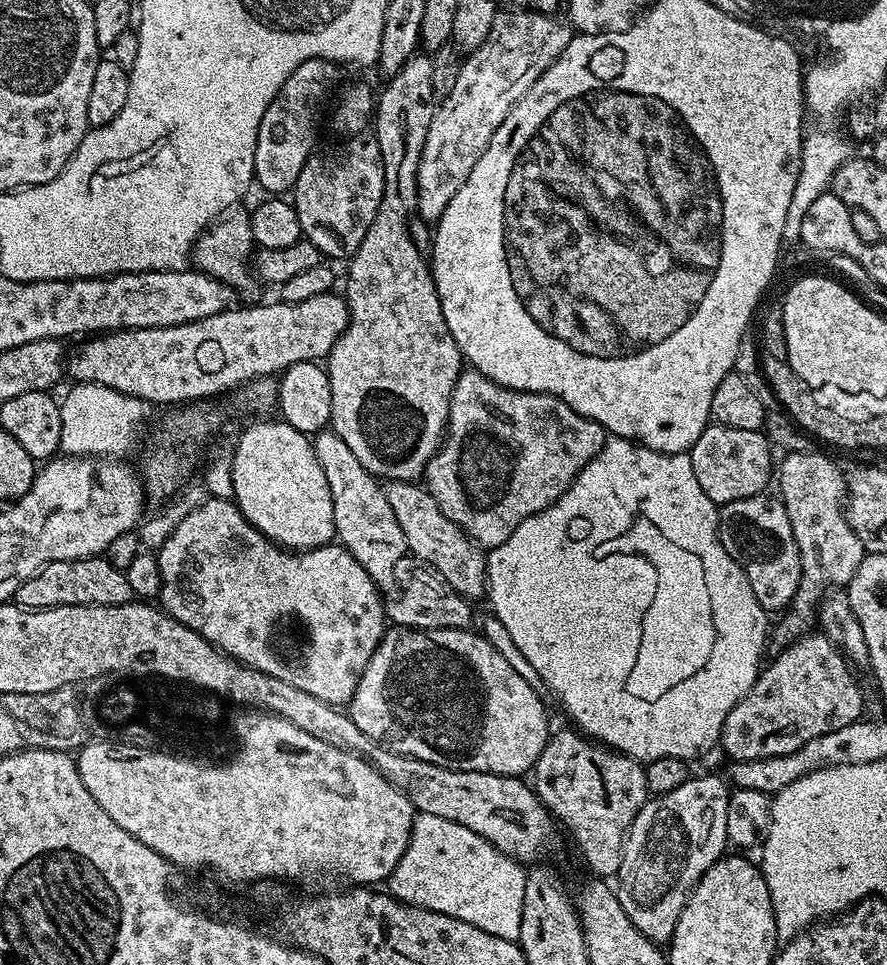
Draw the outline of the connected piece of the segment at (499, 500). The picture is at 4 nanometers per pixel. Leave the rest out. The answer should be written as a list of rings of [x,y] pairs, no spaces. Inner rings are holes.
[[[464,370],[461,371],[460,377],[456,380],[456,389],[452,395],[450,410],[448,411],[446,435],[424,468],[422,480],[426,485],[426,491],[434,498],[438,510],[442,510],[442,514],[446,514],[446,518],[450,518],[450,522],[457,524],[481,548],[491,550],[502,546],[502,542],[506,542],[506,538],[510,538],[510,534],[514,534],[514,530],[518,530],[518,526],[522,522],[526,522],[526,518],[549,508],[576,481],[576,475],[600,453],[605,439],[606,433],[601,424],[585,416],[579,416],[571,406],[556,396],[551,396],[545,392],[519,392],[513,388],[501,388],[490,378],[483,376],[481,372]]]

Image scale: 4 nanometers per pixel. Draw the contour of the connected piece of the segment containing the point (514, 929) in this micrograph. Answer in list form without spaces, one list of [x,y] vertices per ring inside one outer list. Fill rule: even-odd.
[[[420,814],[412,821],[412,835],[402,854],[398,866],[386,881],[386,888],[402,904],[411,904],[414,908],[425,908],[462,922],[486,930],[498,938],[519,941],[522,930],[522,902],[526,894],[526,868],[519,860],[514,860],[500,852],[486,838],[450,822],[446,818],[434,818],[434,814]]]

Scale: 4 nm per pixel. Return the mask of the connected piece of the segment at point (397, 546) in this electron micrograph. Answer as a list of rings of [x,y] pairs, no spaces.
[[[325,430],[315,433],[314,447],[334,502],[335,539],[343,544],[347,552],[354,554],[362,570],[370,574],[376,585],[387,590],[392,584],[392,564],[406,556],[408,547],[402,526],[398,526],[398,518],[394,518],[394,510],[390,510],[390,502],[386,502],[384,484],[364,469],[362,462],[354,458],[350,446],[346,446],[336,432]]]

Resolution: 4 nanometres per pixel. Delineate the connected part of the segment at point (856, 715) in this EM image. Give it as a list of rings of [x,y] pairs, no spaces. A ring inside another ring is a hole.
[[[823,634],[802,636],[779,651],[772,665],[757,675],[748,695],[726,714],[718,744],[729,761],[790,754],[811,739],[850,726],[865,715],[864,692],[852,673],[853,665]]]

